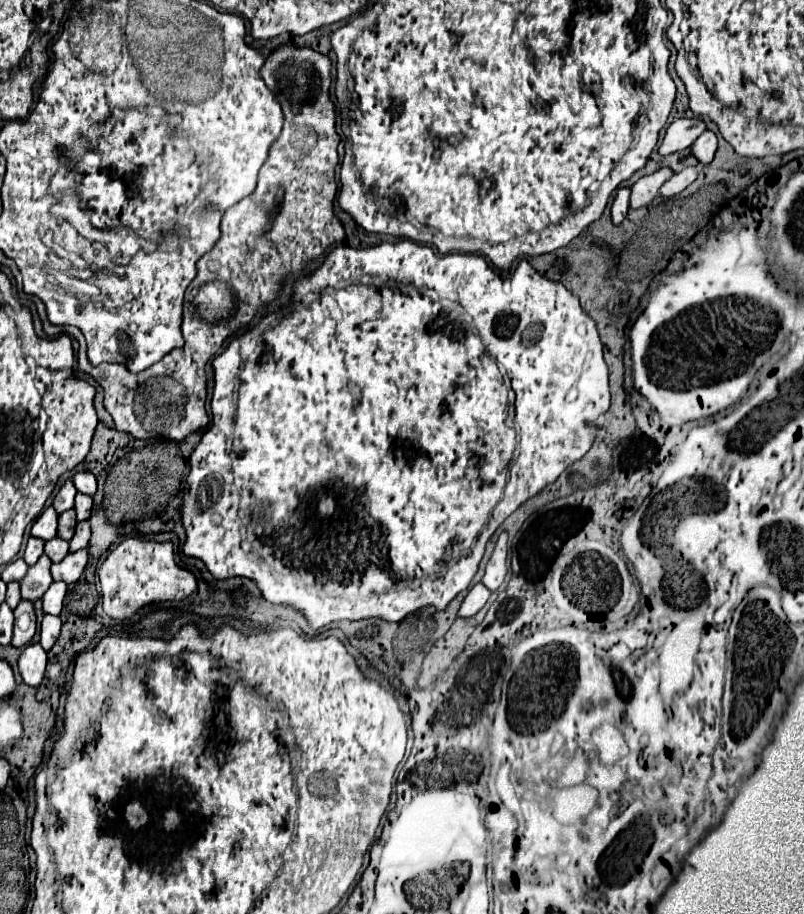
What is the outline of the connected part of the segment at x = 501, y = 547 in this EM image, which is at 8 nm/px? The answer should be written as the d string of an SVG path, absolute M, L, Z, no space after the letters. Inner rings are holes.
M503 531L497 539L495 551L487 563L485 569L485 577L483 577L483 585L487 585L489 589L499 589L499 585L503 583L507 575L507 531Z

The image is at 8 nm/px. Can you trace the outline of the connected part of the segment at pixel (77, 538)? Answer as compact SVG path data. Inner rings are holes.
M81 521L77 527L75 527L75 535L73 539L69 541L71 543L71 551L79 551L79 549L85 549L87 543L89 543L89 537L91 537L91 525L89 521Z

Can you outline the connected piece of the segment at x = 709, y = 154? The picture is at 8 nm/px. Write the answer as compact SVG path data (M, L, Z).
M705 131L693 145L693 155L701 161L701 163L711 163L713 157L715 157L715 151L717 151L717 135L713 131Z

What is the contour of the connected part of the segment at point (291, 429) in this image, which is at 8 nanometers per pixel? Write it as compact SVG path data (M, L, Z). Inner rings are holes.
M403 239L403 241L397 241L397 243L381 243L381 245L377 245L377 247L371 247L371 249L351 249L351 247L345 247L345 245L339 245L339 247L335 247L335 249L333 249L333 251L331 251L331 253L329 253L329 255L327 255L327 259L325 259L325 261L323 261L323 265L321 265L321 267L319 267L319 269L317 269L317 271L315 271L315 273L311 273L311 275L309 275L309 277L305 277L305 279L299 279L299 283L297 283L297 287L295 287L295 295L293 295L293 309L291 309L291 311L289 311L289 313L287 313L287 315L281 315L281 319L279 319L279 323L277 323L277 325L273 325L273 327L269 327L269 329L267 329L267 331L265 331L265 335L263 335L263 341L265 341L265 345L263 345L263 353L261 353L261 357L259 357L259 361L255 361L255 359L253 359L253 357L247 357L247 363L245 363L245 367L243 367L243 357L241 357L241 341L237 341L237 339L233 339L233 341L231 341L231 343L229 343L229 347L227 347L227 349L225 349L225 351L223 351L223 353L221 353L221 355L217 355L217 357L215 357L215 359L213 359L213 369L215 369L215 387L213 387L213 399L211 399L211 415L213 415L213 417L211 417L211 425L209 425L209 429L207 429L207 433L205 433L205 435L203 435L203 437L201 437L201 443L199 443L199 445L197 445L197 447L195 447L195 451L193 451L193 453L191 453L191 457L189 457L189 463L191 463L191 471L189 471L189 477L187 477L187 489L185 489L185 505L183 505L183 509L181 509L181 515L183 515L183 527L185 527L185 531L187 531L187 541L185 541L185 545L183 545L183 553L185 553L185 555L187 555L187 553L193 553L193 557L201 557L201 559L203 559L203 561L205 561L205 565L207 565L207 569L209 569L209 571L211 571L211 573L213 573L213 577L215 577L215 579L227 579L227 577L235 577L235 575L245 575L245 577L249 577L249 579L255 579L255 581L257 581L257 585L259 585L259 589L261 589L261 593L263 593L263 597L265 597L265 599L267 599L267 601L271 601L271 603L281 603L281 605L291 605L291 607L295 607L295 609L299 609L299 611L301 611L301 613L303 613L303 615L305 615L305 617L307 617L307 626L301 626L301 629L297 629L297 633L301 633L301 635L307 635L307 636L310 636L310 637L318 637L318 636L319 636L319 639L323 639L323 637L327 637L327 636L329 636L329 635L333 635L333 637L337 637L337 635L335 635L335 633L333 633L333 629L339 629L339 623L341 623L341 627L343 627L343 625L344 625L344 623L346 623L346 622L347 622L347 623L348 623L348 622L350 622L350 621L355 621L355 619L365 619L365 617L381 617L381 619L385 619L385 621L401 621L401 619L403 619L403 617L405 617L405 615L409 615L409 613L413 613L413 611L417 611L417 609L421 609L421 607L425 607L425 605L432 605L432 606L434 606L434 607L435 607L435 608L436 608L436 609L439 609L439 610L441 610L441 609L445 609L445 607L447 607L447 605L449 605L449 603L450 603L450 602L451 602L451 599L453 599L453 597L455 597L455 595L457 595L457 593L461 593L461 591L465 591L465 589L467 589L467 587L469 587L469 585L470 585L470 583L471 583L471 581L472 581L472 579L473 579L473 575L475 575L475 573L477 573L477 571L478 571L478 567L479 567L479 563L481 563L481 560L482 560L482 558L483 558L483 555L484 555L484 552L485 552L485 548L486 548L486 545L487 545L487 541L489 541L489 537L491 537L491 535L493 535L493 533L495 533L495 529L497 529L497 527L499 527L499 526L500 526L500 525L501 525L501 524L502 524L502 523L503 523L503 521L505 521L505 519L507 519L507 517L509 517L509 515L511 515L511 513L513 513L513 511L515 511L515 509L517 509L517 507L519 507L519 505L521 505L521 503L525 503L525 501L527 501L527 499L531 499L531 497L535 497L535 495L537 495L537 493L539 493L539 491L541 491L541 489L543 489L543 487L545 487L545 485L549 485L549 483L553 483L553 481L555 481L555 479L557 479L557 477L559 477L559 475L561 475L561 473L563 473L563 471L565 471L565 469L567 469L567 467L569 467L569 465L573 465L573 463L575 463L575 461L579 461L579 459L581 459L581 457L583 457L583 455L585 455L585 453L587 453L587 451L589 451L589 449L591 449L591 445L593 445L593 439L595 439L595 435L597 435L597 419L599 419L599 417L601 417L601 415L603 415L603 413L605 413L605 411L607 411L607 409L609 409L609 369L607 369L607 365L605 365L605 359L603 359L603 351L601 351L601 349L603 349L603 347L601 347L601 341L599 341L599 335L597 335L597 327L595 327L595 321L593 321L593 319L591 319L591 317L589 317L589 315L585 315L585 313L583 313L583 309L581 309L581 305L579 305L579 299L577 299L577 297L575 297L575 295L573 295L573 293L571 293L571 291L569 291L569 289L565 289L565 287L563 287L563 285L561 285L561 283L553 283L553 281L549 281L549 279L545 279L545 277L543 277L543 275L539 275L539 273L537 273L537 271L535 271L535 269L533 269L533 267L531 267L531 265L529 265L529 263L527 263L527 261L521 261L521 263L519 263L519 265L517 265L517 269L515 269L515 271L513 271L513 275L509 275L509 277L507 277L507 279L503 279L503 277L501 277L501 275L499 275L499 273L495 273L495 271L493 271L493 269L491 269L491 267L489 267L489 265L487 265L487 263L485 263L485 259L483 259L483 257L479 257L479 255L465 255L465 253L453 253L453 255L451 255L451 253L447 253L447 255L443 255L443 253L437 253L437 251L433 251L433 249L431 249L431 247L427 247L427 245L417 245L417 243L413 243L413 241L409 241L409 239ZM389 281L395 281L395 283L401 283L401 285L405 285L405 287L385 287L385 285L387 285L387 283L389 283ZM235 381L239 381L239 399L237 399L237 427L235 427ZM511 387L513 387L513 391L515 391L515 403L513 403L513 407L515 407L515 423L517 423L517 425L519 425L519 445L517 445L517 453L515 453L515 463L513 463L513 467L511 467L511 477L509 477L509 479L507 479L507 471L509 471L509 463L511 463L511 457L513 457L513 449L515 449L515 431L511 431L511 425L509 425L509 391L511 391ZM233 487L237 487L237 489L239 489L239 491L241 491L241 515L243 515L243 521L247 521L247 527L253 527L253 533L255 533L255 537L257 537L257 541L259 541L259 543L255 543L255 545L253 545L253 549L252 549L252 546L251 546L251 544L252 544L252 543L251 543L251 542L249 542L249 541L247 541L247 539L246 539L246 537L245 537L245 535L244 535L244 531L242 531L242 530L243 530L243 527L241 527L241 515L239 515L239 497L231 497L231 495L233 495ZM507 487L513 487L513 493L507 493ZM470 549L471 549L471 551L469 551L469 555L465 555L465 557L461 557L461 559L459 559L459 555L461 555L461 553L463 553L463 551L465 551L465 550L470 550Z

